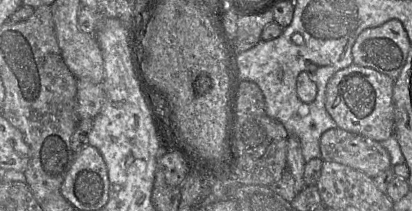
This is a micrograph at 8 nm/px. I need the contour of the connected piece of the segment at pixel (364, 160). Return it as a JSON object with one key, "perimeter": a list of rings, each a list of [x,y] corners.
{"perimeter":[[[341,128],[326,130],[320,137],[321,158],[359,170],[371,178],[392,167],[390,154],[380,141]]]}

